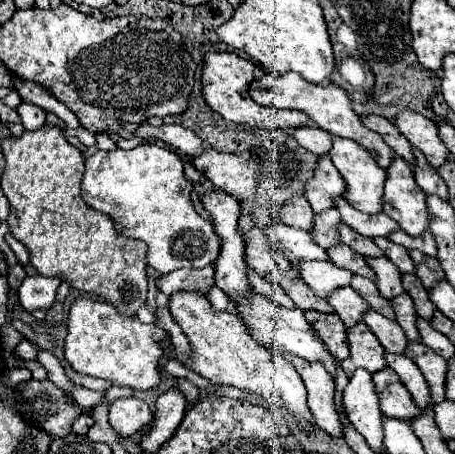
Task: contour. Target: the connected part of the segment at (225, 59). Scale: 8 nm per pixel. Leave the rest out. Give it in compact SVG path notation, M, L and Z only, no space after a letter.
M207 53L203 57L203 73L201 73L201 93L205 99L205 105L219 113L223 119L241 123L241 125L251 125L251 127L269 127L269 129L293 129L309 123L309 117L301 111L291 111L291 109L277 109L277 107L265 107L255 103L249 97L249 83L255 79L255 65L235 53Z

